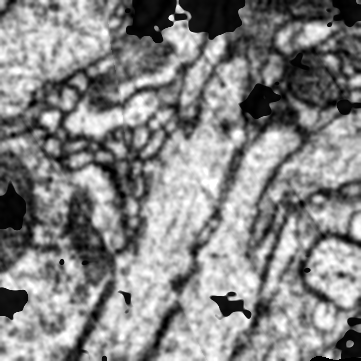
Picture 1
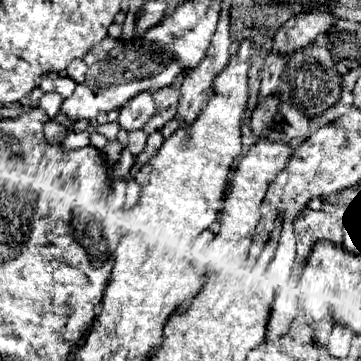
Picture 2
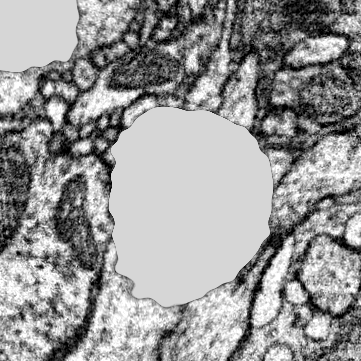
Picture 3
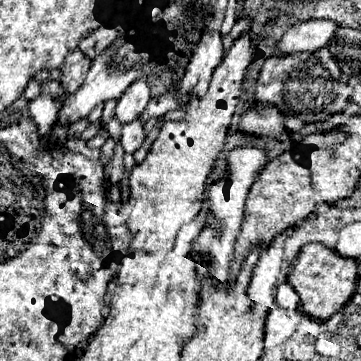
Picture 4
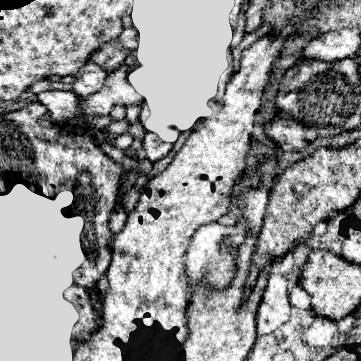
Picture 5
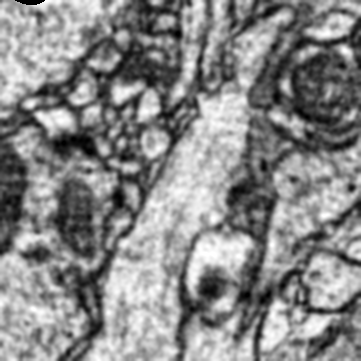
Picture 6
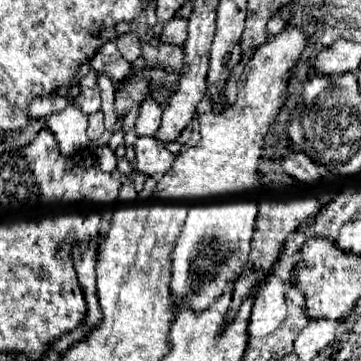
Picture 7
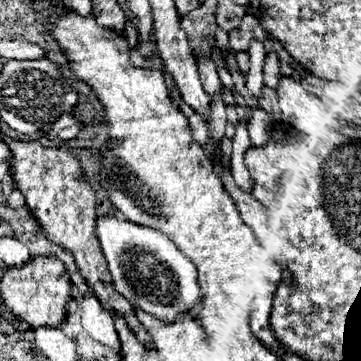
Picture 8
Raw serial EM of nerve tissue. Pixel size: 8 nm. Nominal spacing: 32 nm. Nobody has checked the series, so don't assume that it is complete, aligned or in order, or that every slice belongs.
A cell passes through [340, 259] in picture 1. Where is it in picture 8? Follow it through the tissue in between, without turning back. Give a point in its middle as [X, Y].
[38, 293]

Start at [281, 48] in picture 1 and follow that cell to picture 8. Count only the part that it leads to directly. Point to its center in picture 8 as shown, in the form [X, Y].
[21, 50]

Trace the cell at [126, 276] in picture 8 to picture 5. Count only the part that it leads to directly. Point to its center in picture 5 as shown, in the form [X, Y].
[208, 260]

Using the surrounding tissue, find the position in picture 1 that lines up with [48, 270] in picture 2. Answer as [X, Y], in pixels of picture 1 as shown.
[43, 277]

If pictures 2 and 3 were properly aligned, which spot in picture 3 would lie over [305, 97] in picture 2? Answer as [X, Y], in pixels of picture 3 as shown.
[317, 106]

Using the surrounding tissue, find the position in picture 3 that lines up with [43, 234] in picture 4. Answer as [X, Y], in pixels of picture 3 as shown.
[19, 232]

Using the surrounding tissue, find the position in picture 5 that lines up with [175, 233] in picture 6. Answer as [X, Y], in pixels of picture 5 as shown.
[171, 228]

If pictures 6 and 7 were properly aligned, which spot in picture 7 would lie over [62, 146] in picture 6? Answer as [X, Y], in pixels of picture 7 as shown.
[72, 160]

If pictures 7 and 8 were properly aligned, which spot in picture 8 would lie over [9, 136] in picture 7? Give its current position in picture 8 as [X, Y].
[359, 129]

